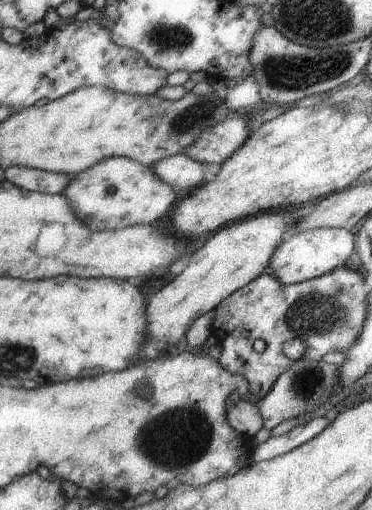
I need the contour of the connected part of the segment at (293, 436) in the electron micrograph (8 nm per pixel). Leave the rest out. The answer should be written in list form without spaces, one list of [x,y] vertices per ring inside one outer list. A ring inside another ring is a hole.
[[[326,417],[313,418],[305,424],[295,426],[291,431],[278,437],[269,437],[267,441],[258,443],[250,454],[252,462],[261,462],[285,454],[305,442],[321,434],[330,422]]]

